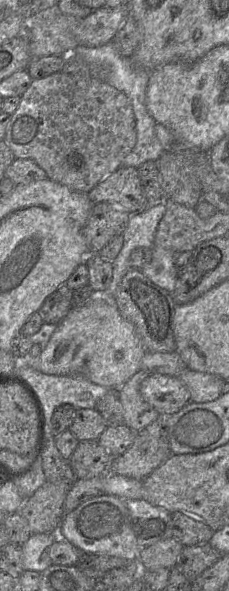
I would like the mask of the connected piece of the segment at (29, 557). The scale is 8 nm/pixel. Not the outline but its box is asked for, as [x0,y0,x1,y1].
[22,534,57,572]

